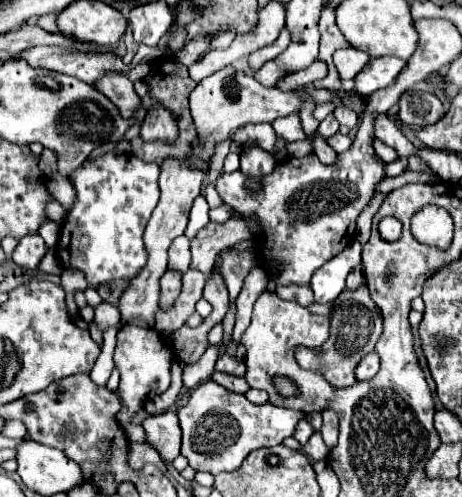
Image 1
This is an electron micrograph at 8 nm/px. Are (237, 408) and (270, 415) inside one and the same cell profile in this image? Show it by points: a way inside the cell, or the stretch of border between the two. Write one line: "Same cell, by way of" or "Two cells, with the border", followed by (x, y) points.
Same cell, by way of (254, 424)

